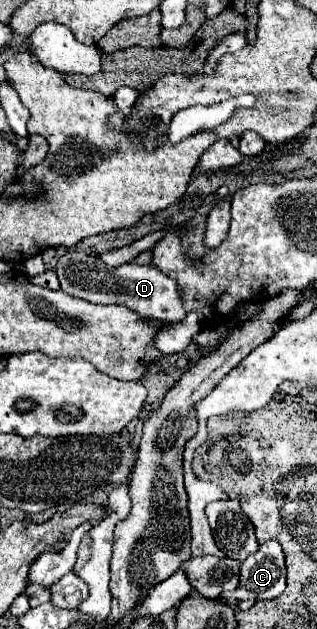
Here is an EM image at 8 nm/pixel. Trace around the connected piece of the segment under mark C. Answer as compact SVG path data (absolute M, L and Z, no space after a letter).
M266 541L256 553L248 555L240 567L238 587L234 591L222 591L220 601L244 601L244 599L274 599L286 589L286 565L284 553L278 541Z

